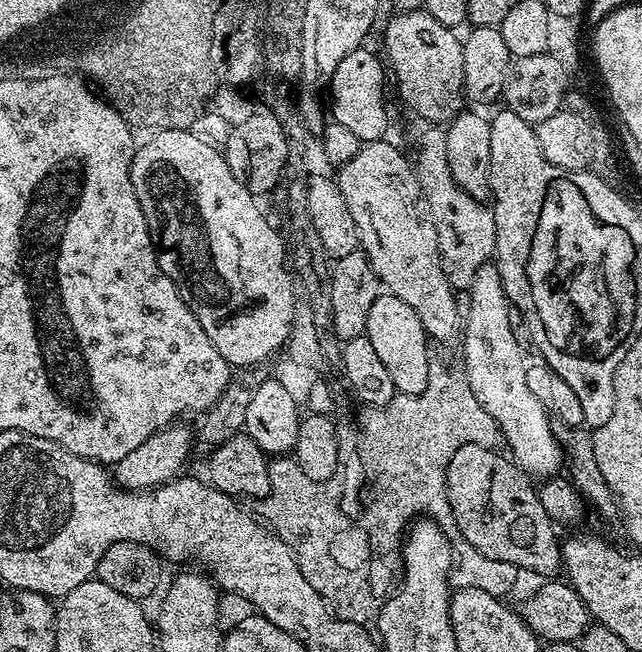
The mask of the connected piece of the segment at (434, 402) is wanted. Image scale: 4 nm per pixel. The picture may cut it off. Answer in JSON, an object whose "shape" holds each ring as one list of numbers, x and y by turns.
{"shape":[[433,358,430,382,426,382,422,394,397,394,386,406,369,407,360,420,360,428,341,423,338,431,342,467,326,482,316,484,304,477,291,455,269,459,270,492,263,501,268,511,267,523,271,531,292,548,306,582,318,590,320,597,328,601,332,611,343,620,368,626,378,619,385,597,393,591,401,575,402,545,413,521,427,518,445,530,453,527,452,507,448,501,450,458,467,444,496,448,501,443,500,427,486,414,478,398,474,398,467,379,456,372,451,372,439,358]]}

